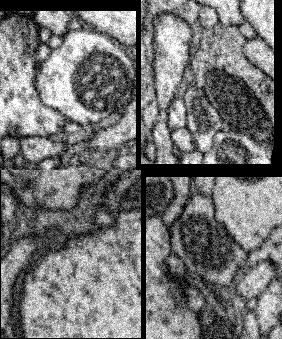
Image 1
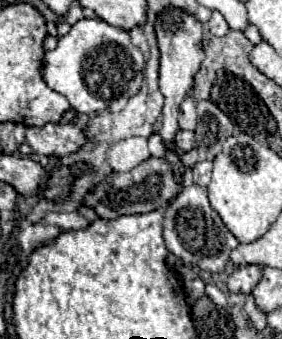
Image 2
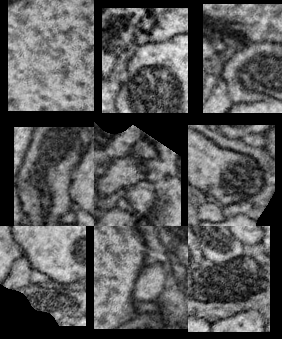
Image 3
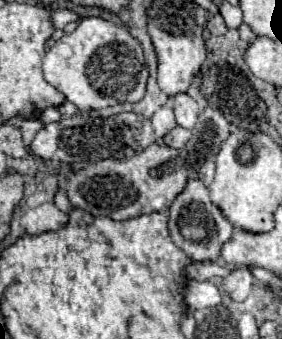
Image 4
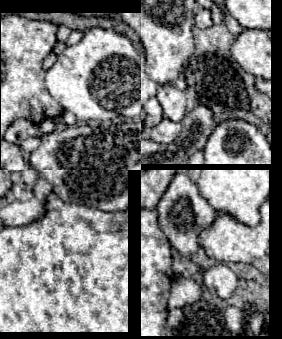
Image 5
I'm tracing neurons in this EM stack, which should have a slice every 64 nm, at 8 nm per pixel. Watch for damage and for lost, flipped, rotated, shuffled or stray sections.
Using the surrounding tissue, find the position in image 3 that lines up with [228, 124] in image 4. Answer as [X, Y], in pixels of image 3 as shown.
[212, 259]

